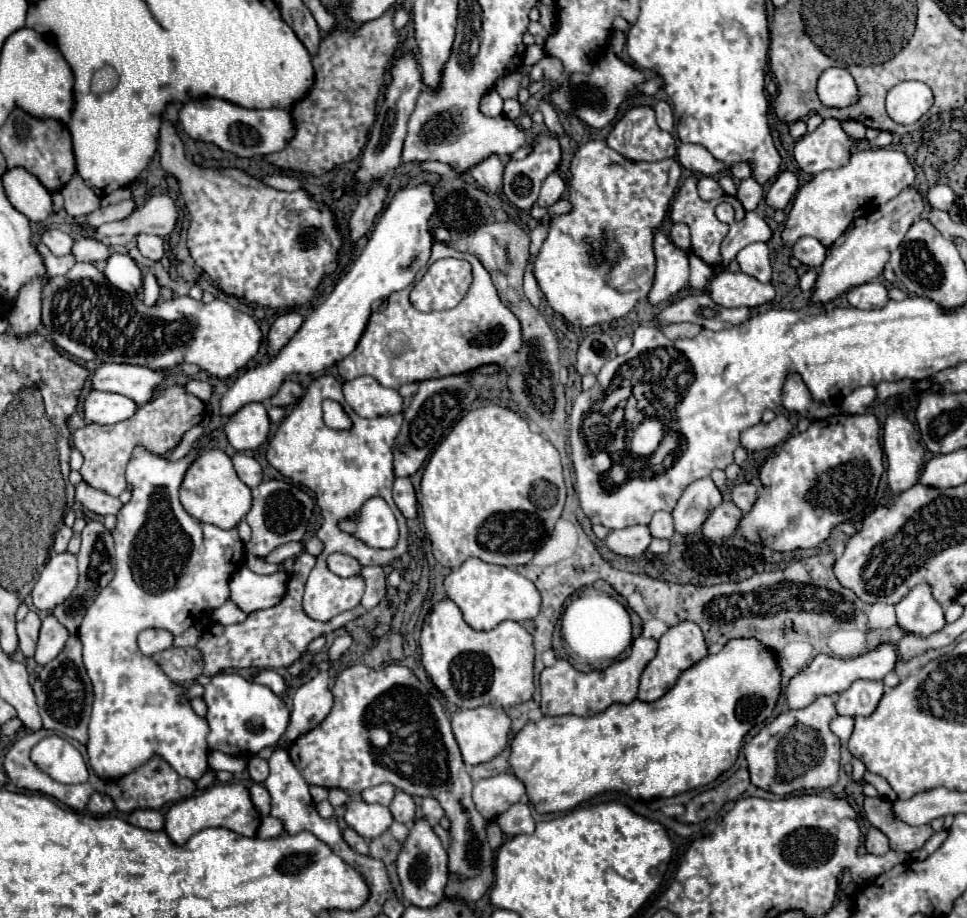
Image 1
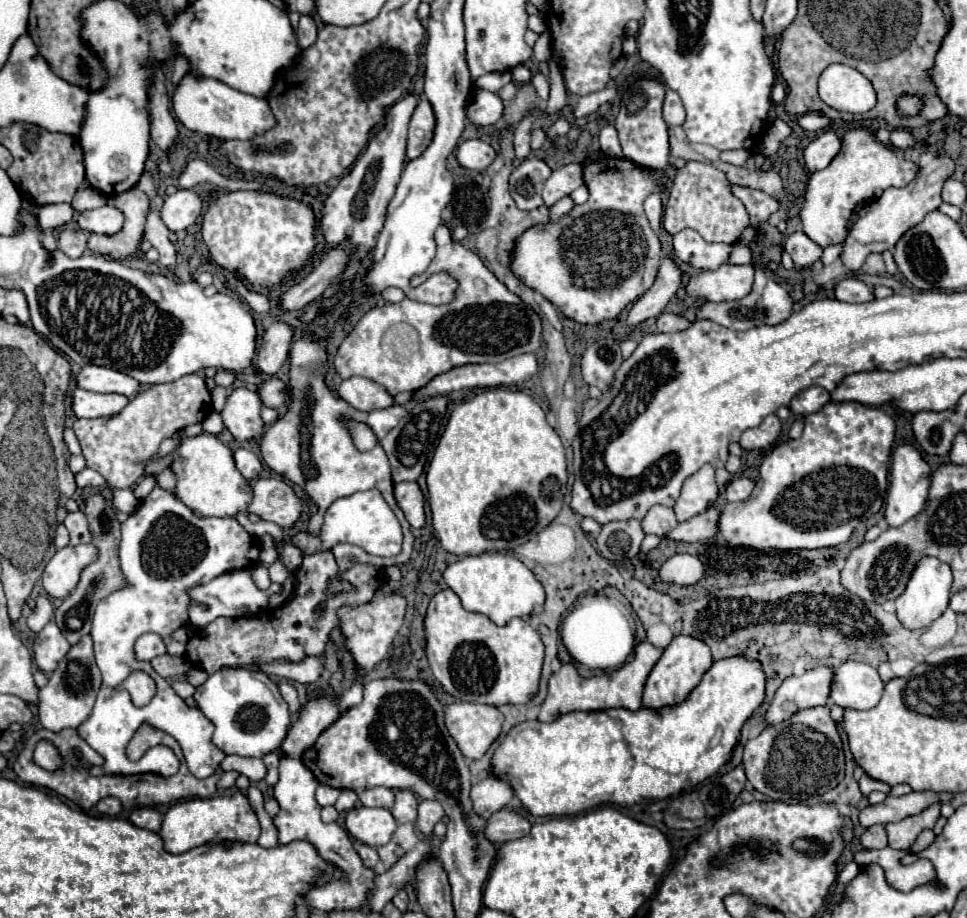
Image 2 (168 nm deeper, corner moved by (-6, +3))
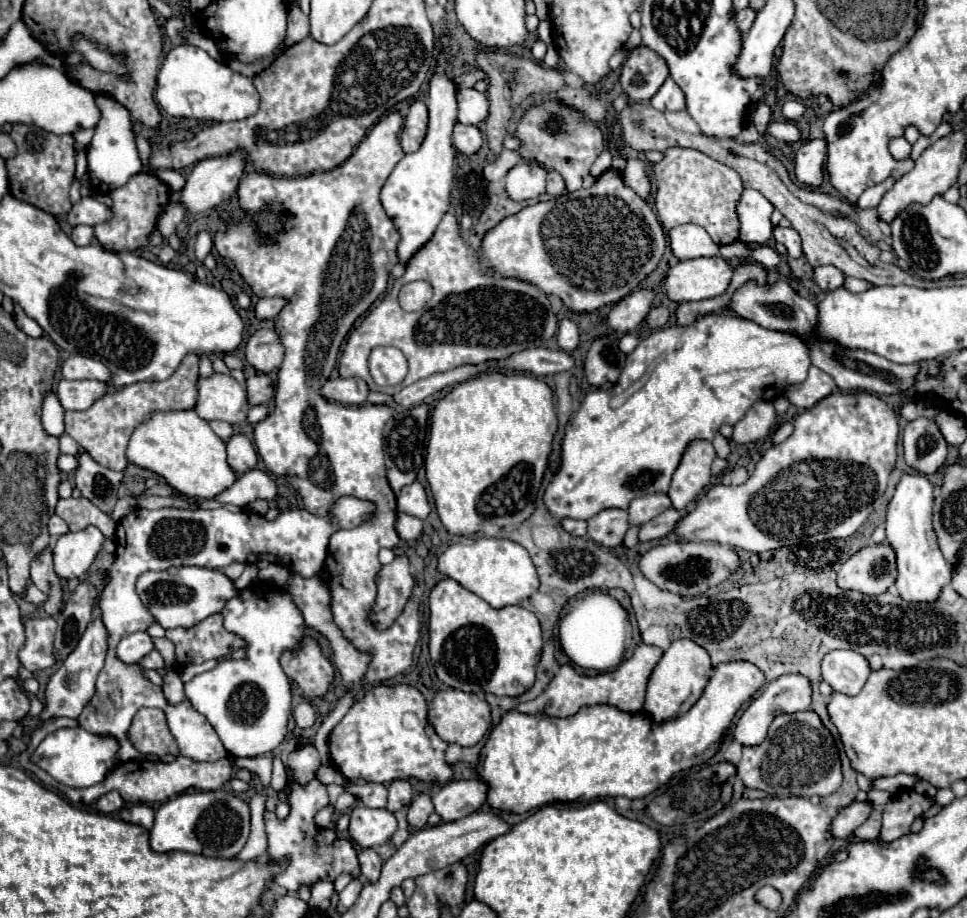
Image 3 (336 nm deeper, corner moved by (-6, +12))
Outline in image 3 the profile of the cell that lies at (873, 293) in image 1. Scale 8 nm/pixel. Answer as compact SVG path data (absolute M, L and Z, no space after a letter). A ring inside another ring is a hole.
M815 267L815 273L813 273L817 285L825 291L833 291L833 289L839 289L845 285L845 275L837 269L837 267Z

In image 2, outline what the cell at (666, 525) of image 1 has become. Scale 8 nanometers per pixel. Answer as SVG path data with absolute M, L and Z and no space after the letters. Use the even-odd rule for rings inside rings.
M661 504L653 506L641 520L643 532L657 534L657 536L663 536L663 532L669 532L671 528L675 528L675 524L677 524L677 518L675 518L673 508L667 508Z

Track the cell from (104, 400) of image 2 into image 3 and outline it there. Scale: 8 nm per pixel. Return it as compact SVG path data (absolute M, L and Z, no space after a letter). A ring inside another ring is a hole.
M61 379L57 385L57 395L61 405L67 411L81 411L91 407L91 403L99 401L109 393L109 385L101 381L67 381Z

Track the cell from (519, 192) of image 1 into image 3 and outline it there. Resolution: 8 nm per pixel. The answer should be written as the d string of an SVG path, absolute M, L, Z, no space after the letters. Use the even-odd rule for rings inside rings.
M523 161L517 163L507 175L505 175L505 185L507 193L515 201L527 201L535 199L545 193L545 175L547 171L533 161Z

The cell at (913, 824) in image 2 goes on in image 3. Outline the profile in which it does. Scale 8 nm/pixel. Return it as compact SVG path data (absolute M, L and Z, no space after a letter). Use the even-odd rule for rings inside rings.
M913 789L903 791L903 793L907 795L893 797L883 809L883 827L879 835L879 839L883 841L895 841L907 835L911 831L911 823L935 803L933 797L917 795Z

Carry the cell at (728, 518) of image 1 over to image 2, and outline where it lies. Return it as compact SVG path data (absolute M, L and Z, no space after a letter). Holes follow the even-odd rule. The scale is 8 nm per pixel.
M707 508L705 512L677 524L669 534L665 534L663 538L669 540L683 540L683 542L699 542L705 538L713 538L715 532L715 520L719 518L719 510L717 508Z

